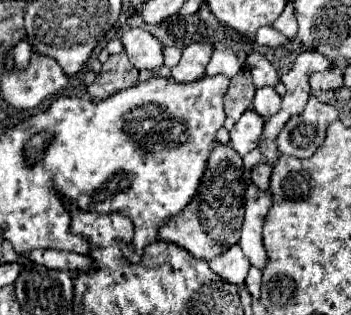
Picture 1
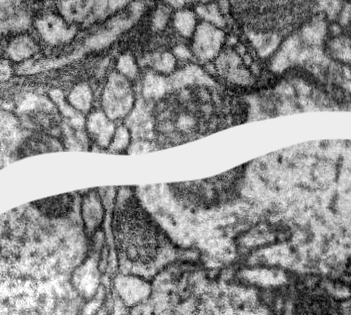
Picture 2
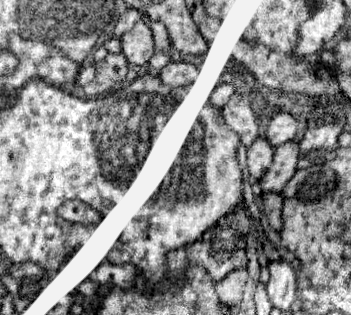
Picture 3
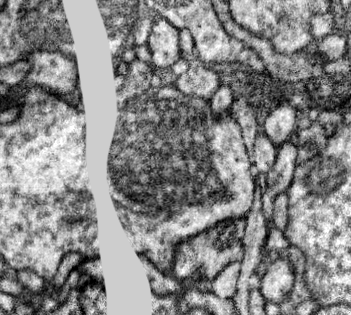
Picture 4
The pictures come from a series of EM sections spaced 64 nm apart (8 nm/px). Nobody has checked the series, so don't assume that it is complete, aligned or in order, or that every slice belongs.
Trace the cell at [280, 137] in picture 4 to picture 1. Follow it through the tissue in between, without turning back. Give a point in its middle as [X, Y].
[266, 103]

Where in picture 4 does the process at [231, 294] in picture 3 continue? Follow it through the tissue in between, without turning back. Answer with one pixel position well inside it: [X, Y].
[223, 287]

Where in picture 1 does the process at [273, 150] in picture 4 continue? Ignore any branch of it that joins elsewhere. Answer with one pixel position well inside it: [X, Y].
[244, 136]

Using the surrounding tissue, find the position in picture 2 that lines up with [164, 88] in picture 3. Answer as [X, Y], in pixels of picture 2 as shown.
[176, 82]

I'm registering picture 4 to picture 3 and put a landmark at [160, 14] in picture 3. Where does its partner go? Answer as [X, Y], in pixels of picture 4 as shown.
[183, 16]

